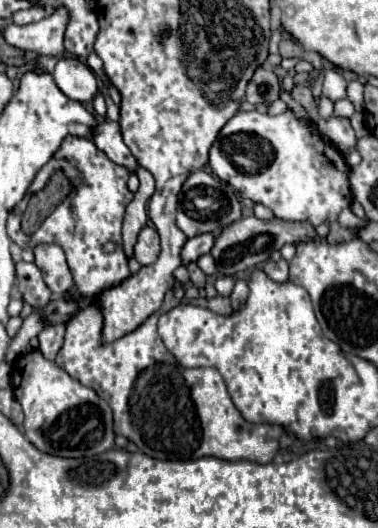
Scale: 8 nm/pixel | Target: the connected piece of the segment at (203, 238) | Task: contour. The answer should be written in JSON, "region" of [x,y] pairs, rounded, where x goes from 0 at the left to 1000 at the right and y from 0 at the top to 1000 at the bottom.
{"region":[[[534,441],[534,445],[524,445],[524,449],[497,453],[492,464],[487,464],[487,472],[481,472],[481,491],[487,491],[487,498],[519,494],[529,483],[550,479],[550,472],[566,468],[566,453],[571,453],[571,449],[566,449],[561,441]]]}

